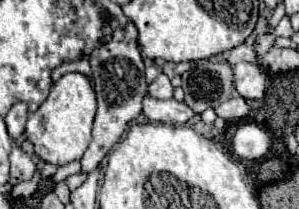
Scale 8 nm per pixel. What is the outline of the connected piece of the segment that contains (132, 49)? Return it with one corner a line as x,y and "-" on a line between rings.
127,21
123,29
113,31
113,37
103,47
95,49
89,55
89,63
93,71
91,81
97,95
97,115
93,121
93,141
81,159
81,171
65,179
71,191
75,191
87,179
87,175
101,163
101,159
109,153
109,149
119,143
129,123
141,113
141,101
147,95
145,65
137,43
137,29
131,21

